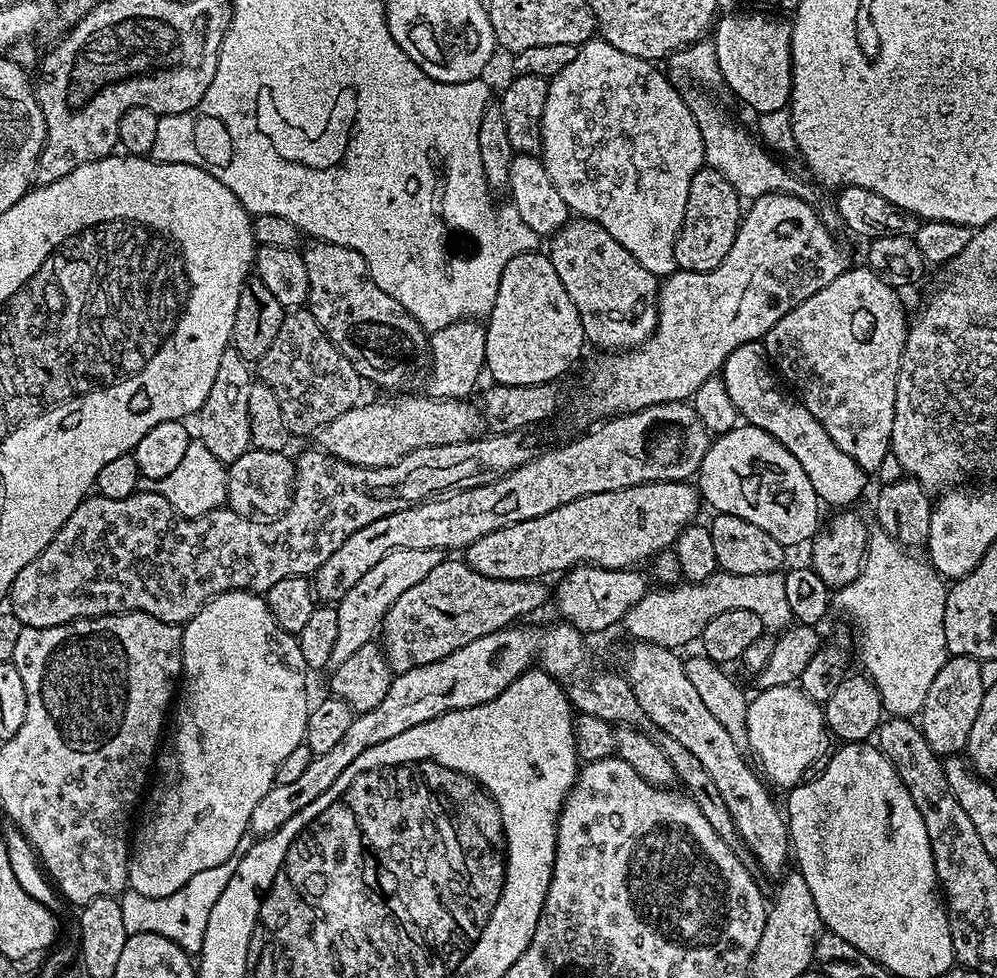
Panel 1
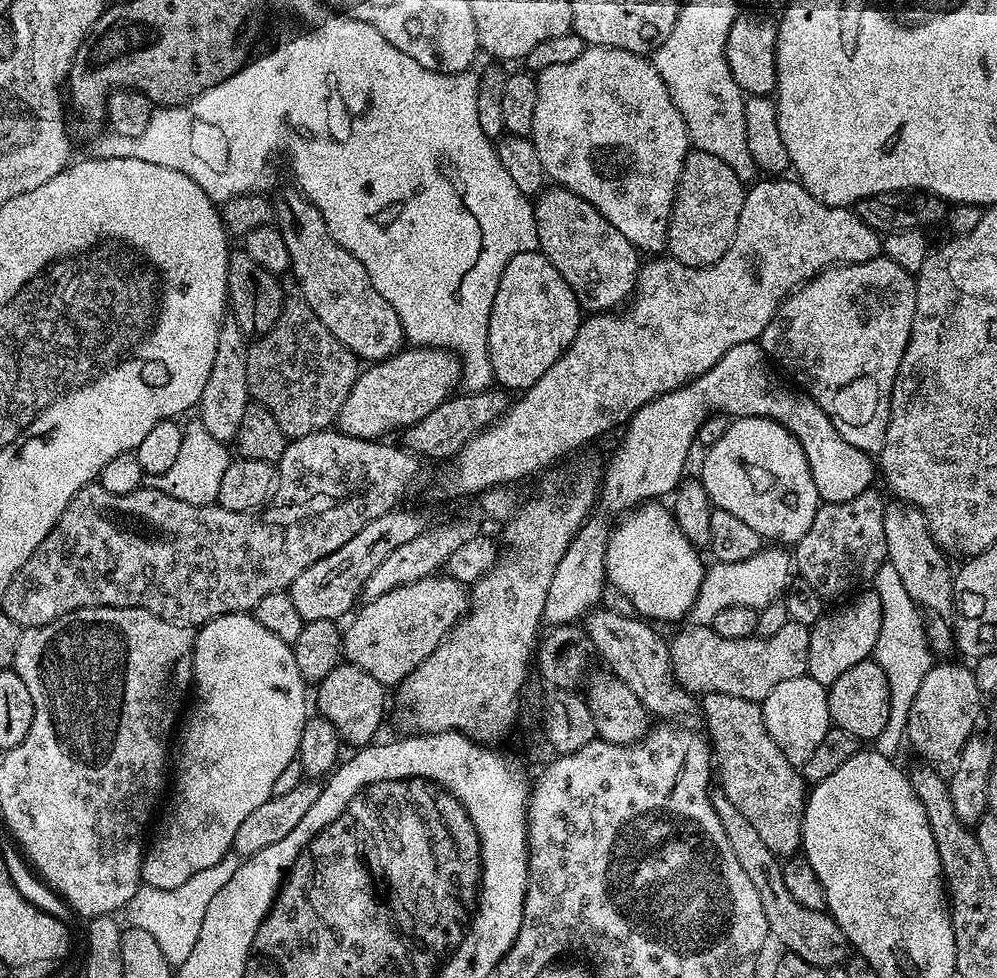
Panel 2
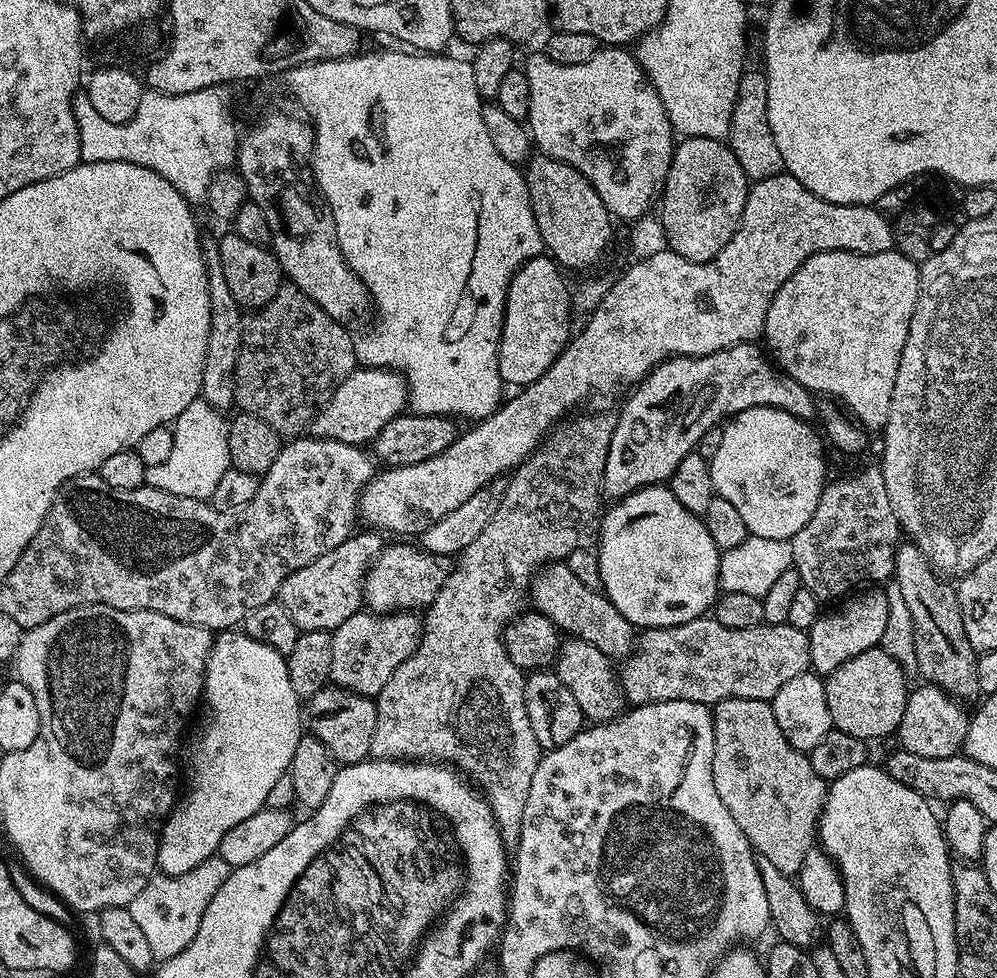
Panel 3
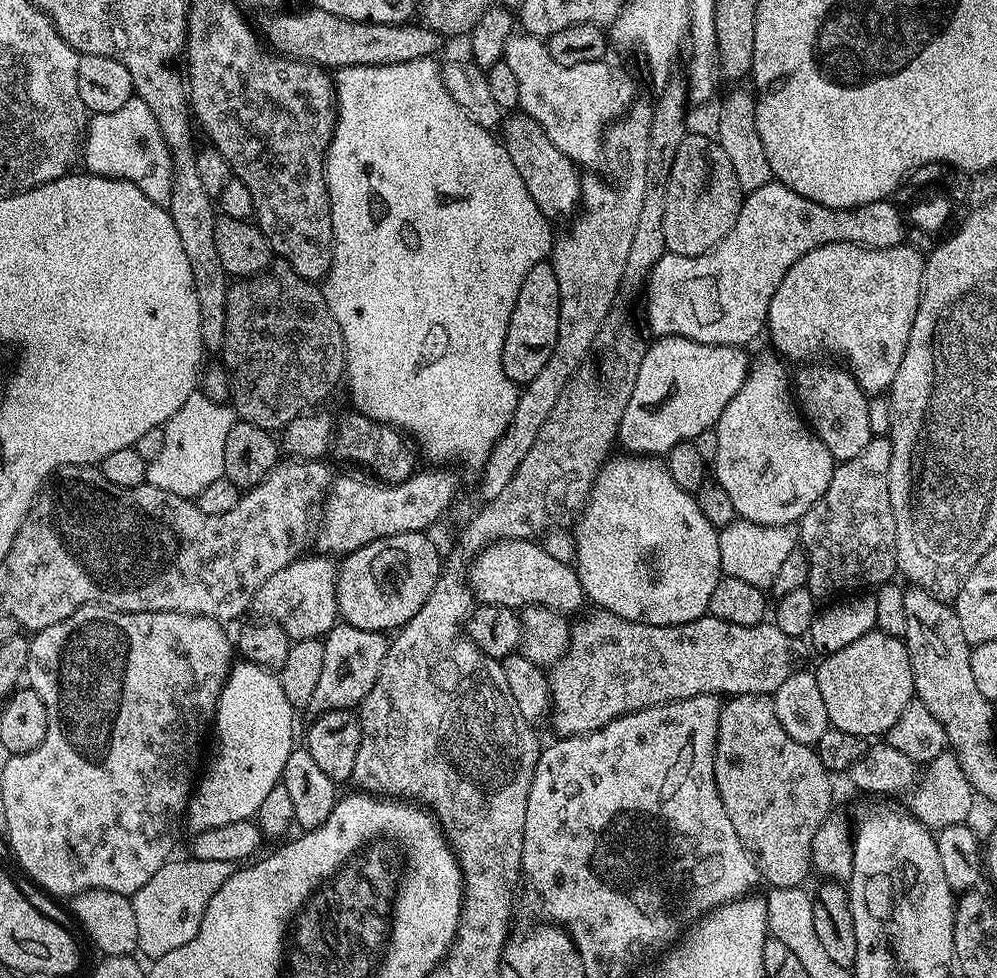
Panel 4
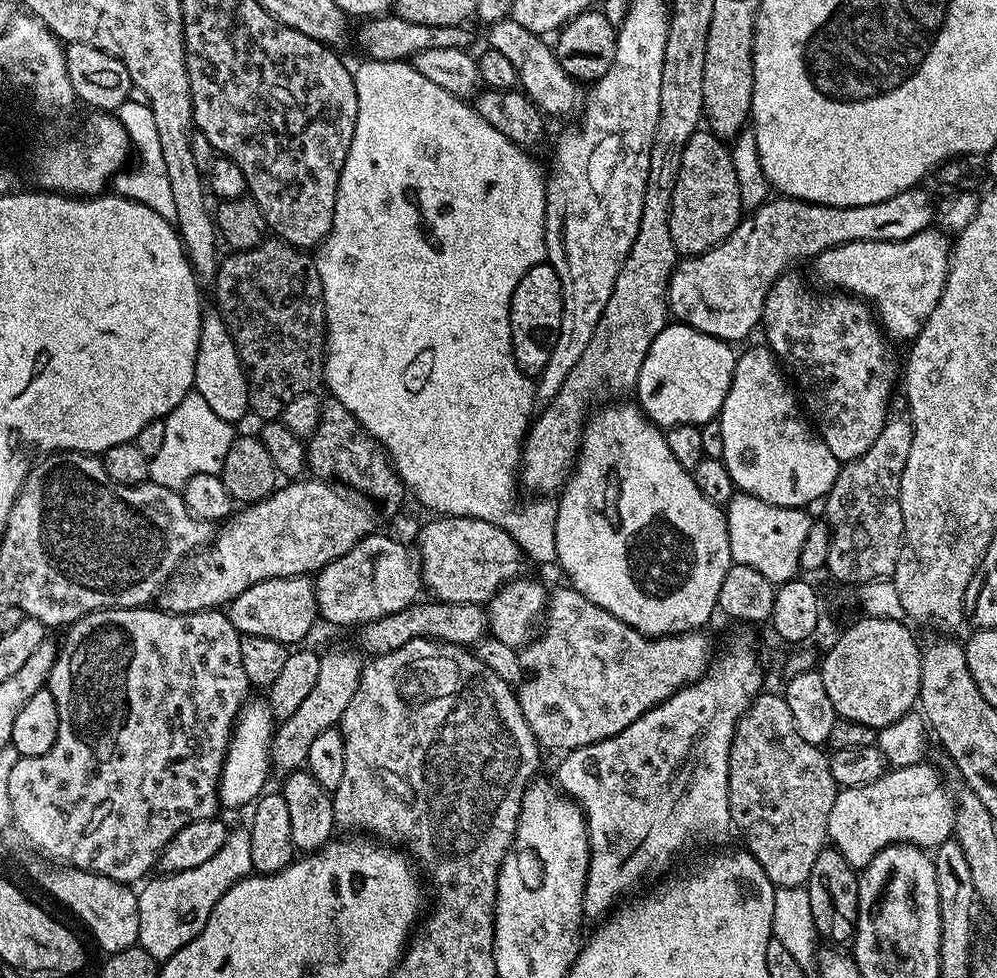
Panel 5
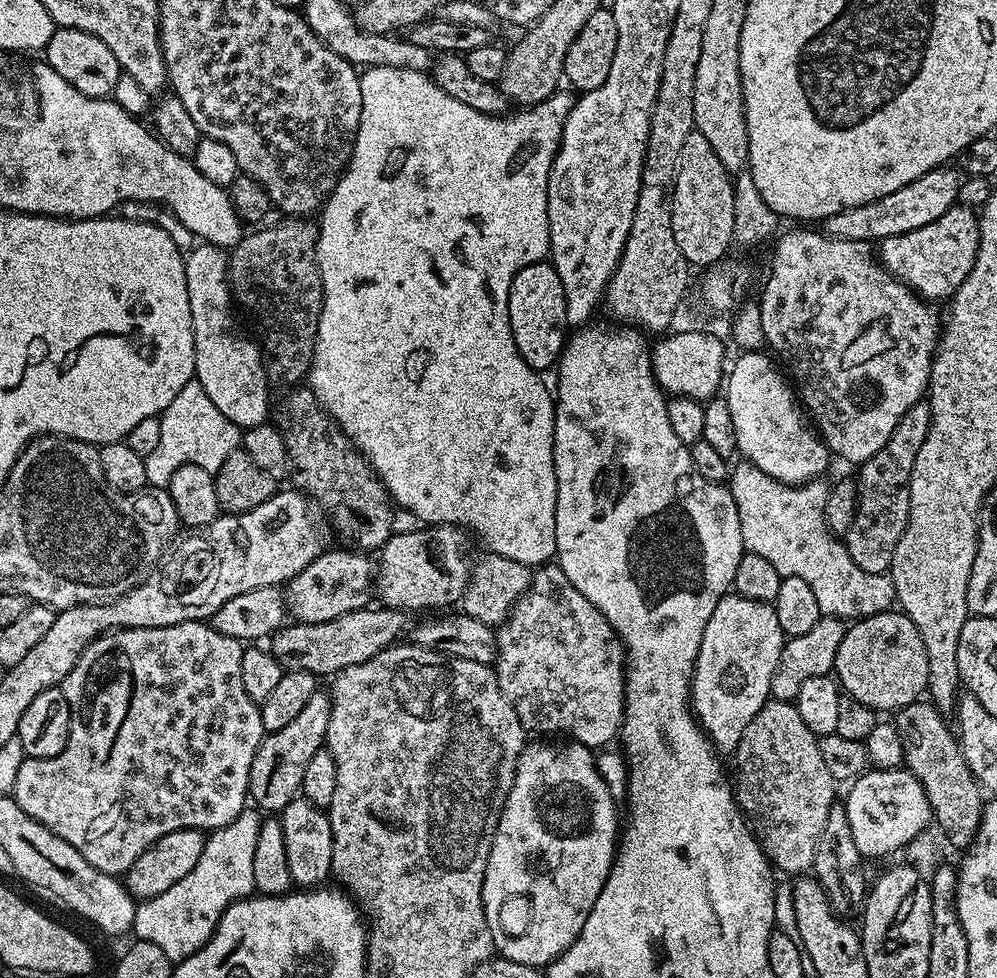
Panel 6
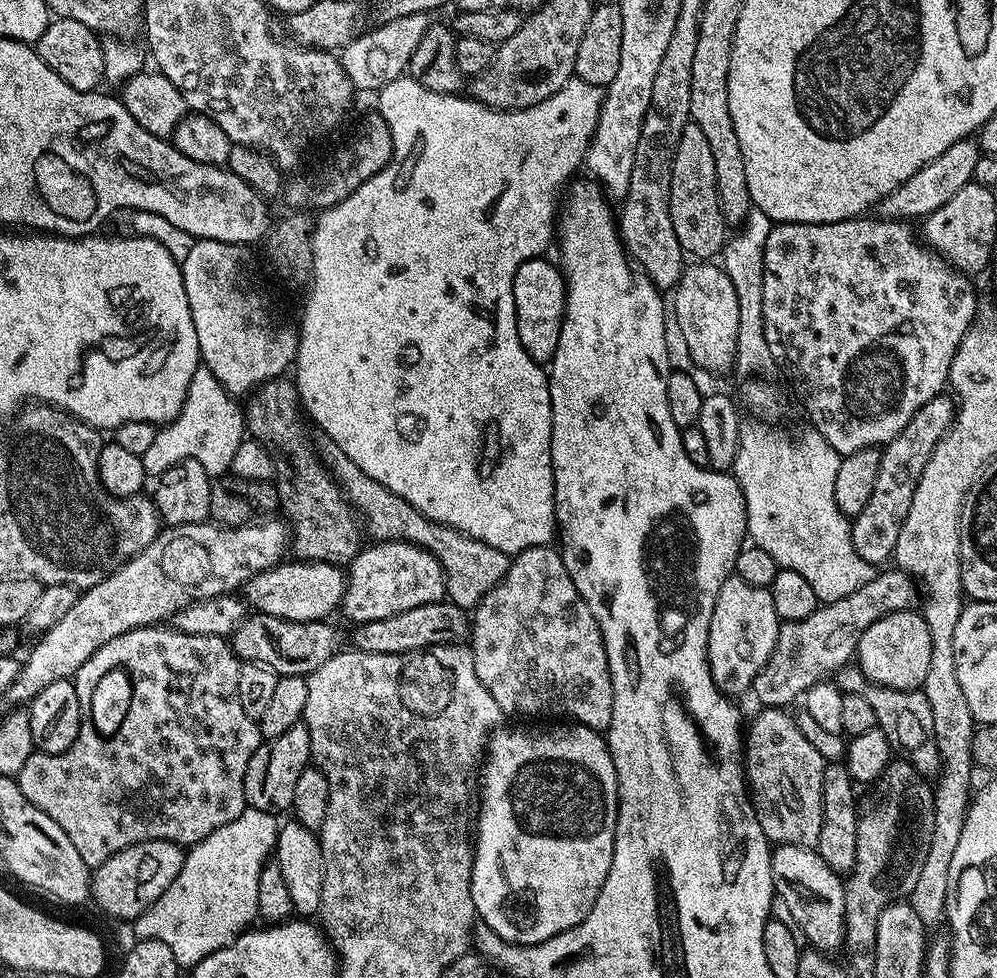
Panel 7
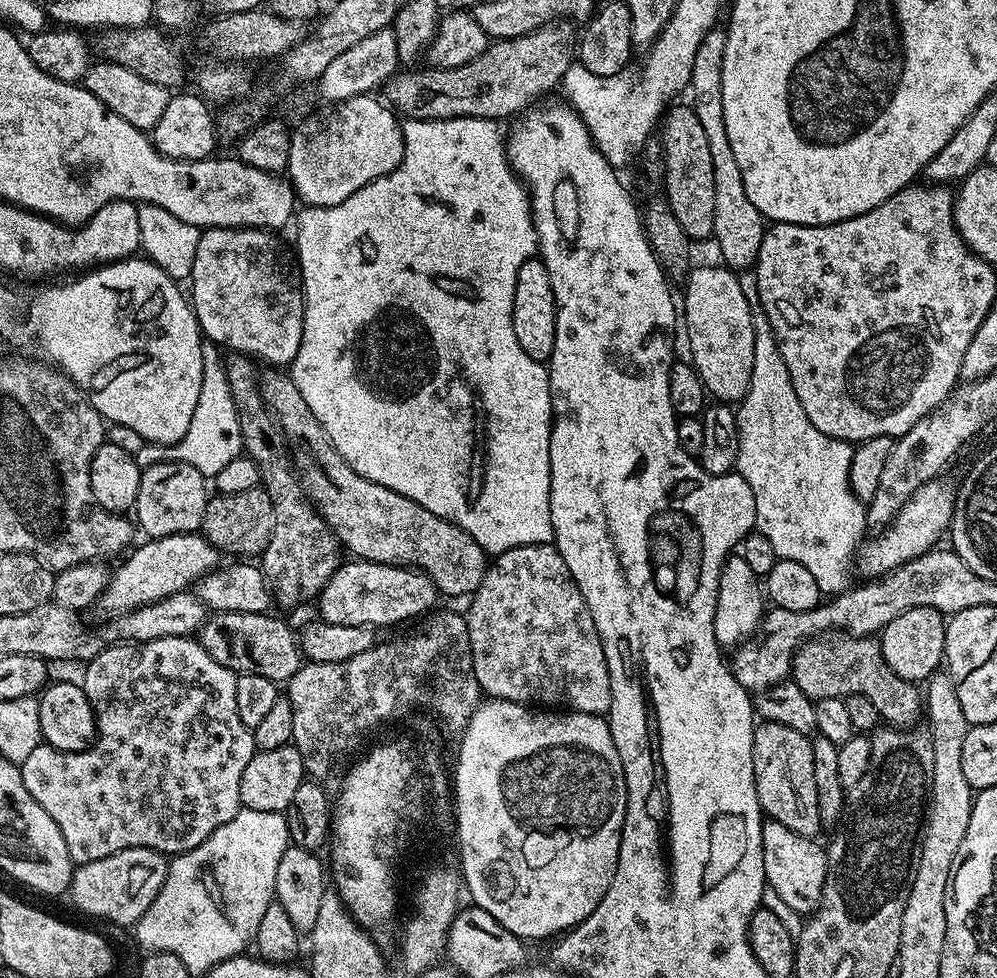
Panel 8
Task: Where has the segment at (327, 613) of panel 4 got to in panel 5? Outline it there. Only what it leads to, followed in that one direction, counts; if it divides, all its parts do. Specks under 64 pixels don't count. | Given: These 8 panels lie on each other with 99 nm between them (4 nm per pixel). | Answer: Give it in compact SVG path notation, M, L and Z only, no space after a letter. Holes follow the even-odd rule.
M308 576L270 578L242 590L227 605L226 615L237 632L246 636L274 638L285 646L296 646L308 636L318 621L316 586ZM300 640L300 641L299 641Z

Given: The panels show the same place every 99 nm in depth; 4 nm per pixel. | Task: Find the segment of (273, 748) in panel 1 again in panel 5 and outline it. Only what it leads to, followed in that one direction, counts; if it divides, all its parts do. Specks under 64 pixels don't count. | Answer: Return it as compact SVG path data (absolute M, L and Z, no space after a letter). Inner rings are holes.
M263 699L254 700L241 708L236 717L236 726L232 729L232 741L228 743L224 769L220 775L220 803L225 809L240 808L248 803L251 805L265 791L264 783L268 780L268 772L270 773L274 717L272 709Z

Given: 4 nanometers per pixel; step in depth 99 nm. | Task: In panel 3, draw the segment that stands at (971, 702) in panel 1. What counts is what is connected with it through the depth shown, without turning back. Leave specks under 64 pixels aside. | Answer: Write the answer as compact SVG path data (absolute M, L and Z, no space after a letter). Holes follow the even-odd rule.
M924 682L921 685L921 688L913 687L908 693L906 710L898 729L899 747L922 758L950 758L957 755L966 738L970 717L968 712L964 713L965 705L934 684Z

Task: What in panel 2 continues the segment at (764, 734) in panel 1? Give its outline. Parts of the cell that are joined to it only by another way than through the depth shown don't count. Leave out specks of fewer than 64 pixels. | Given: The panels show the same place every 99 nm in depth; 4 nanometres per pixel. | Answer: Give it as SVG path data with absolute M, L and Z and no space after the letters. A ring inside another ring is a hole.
M806 674L789 678L787 682L774 686L774 690L770 690L770 694L762 701L762 707L770 738L774 738L784 757L797 766L804 765L806 758L814 754L814 750L822 743L822 738L826 738L829 728L833 727L828 688Z

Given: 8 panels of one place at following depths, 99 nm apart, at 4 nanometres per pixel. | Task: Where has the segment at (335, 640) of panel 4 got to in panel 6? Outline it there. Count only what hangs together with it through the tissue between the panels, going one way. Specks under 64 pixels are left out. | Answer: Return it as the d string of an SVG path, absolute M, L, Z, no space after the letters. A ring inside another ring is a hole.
M318 690L288 725L282 726L282 730L265 735L260 749L254 754L248 783L251 803L261 813L278 814L289 802L301 795L302 777L310 757L325 747L326 726L330 726L331 709L331 695L327 691Z

